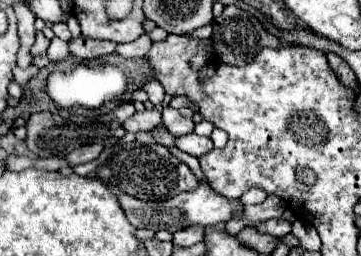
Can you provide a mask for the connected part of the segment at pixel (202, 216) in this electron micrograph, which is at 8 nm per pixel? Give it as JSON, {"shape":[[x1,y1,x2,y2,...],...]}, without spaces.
{"shape":[[198,181,196,189,192,191,184,191,176,197,172,197,170,201,160,201,160,203,152,203,152,201,140,201,140,199,134,199,118,189,112,189,118,197,120,197,120,203,126,211,126,217,132,221,132,225,136,227,144,227,144,229,152,229,152,231,170,231,170,233,176,233,180,229,186,229,186,227,192,227,192,225,202,225,202,227,216,227,218,223,226,223,232,219,232,215,238,211,238,205,240,205,240,199,228,199,220,193,216,193,206,181]]}

